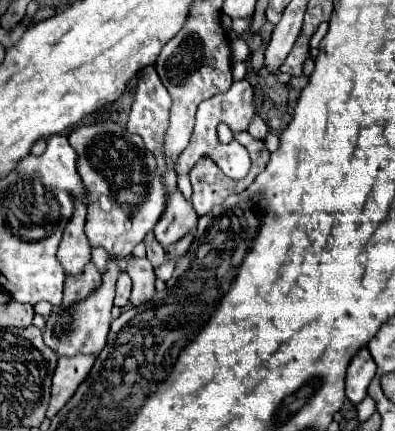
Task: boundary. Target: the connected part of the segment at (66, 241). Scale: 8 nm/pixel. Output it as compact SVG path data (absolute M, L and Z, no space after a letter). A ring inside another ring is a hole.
M75 200L75 214L63 232L57 252L57 260L61 262L67 276L83 274L85 266L91 262L91 246L83 232L85 220L87 220L87 206Z

